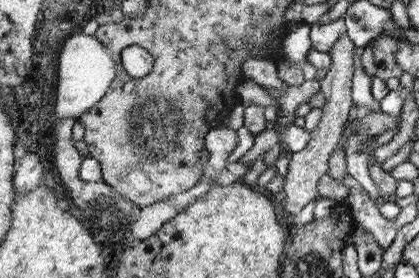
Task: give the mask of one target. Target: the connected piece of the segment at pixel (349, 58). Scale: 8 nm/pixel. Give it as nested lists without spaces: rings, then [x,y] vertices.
[[[344,34],[332,46],[332,50],[328,52],[332,57],[332,68],[320,73],[318,77],[319,90],[324,93],[325,98],[324,106],[321,107],[322,119],[318,126],[312,130],[311,140],[306,149],[293,154],[288,165],[288,174],[285,176],[286,181],[282,190],[284,206],[282,208],[286,212],[290,212],[290,214],[300,212],[304,206],[309,202],[315,201],[319,196],[318,182],[322,176],[328,174],[329,158],[334,150],[336,150],[340,140],[344,138],[343,133],[348,122],[350,108],[354,105],[351,86],[354,72],[354,54],[357,54],[357,52],[359,52],[359,48],[348,38],[347,34]]]

